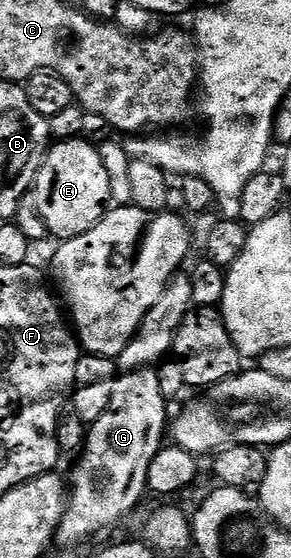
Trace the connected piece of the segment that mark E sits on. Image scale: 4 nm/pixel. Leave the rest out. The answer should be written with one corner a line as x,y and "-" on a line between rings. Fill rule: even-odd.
84,138
75,140
62,140
54,143
47,155
43,166
37,175
35,185
35,199
39,202
38,214
43,218
45,231
50,237
58,236
58,241
64,242
75,238
79,234
87,234
103,219
110,207
113,195
111,194
111,181
107,178
107,169
103,167
103,158
96,143

